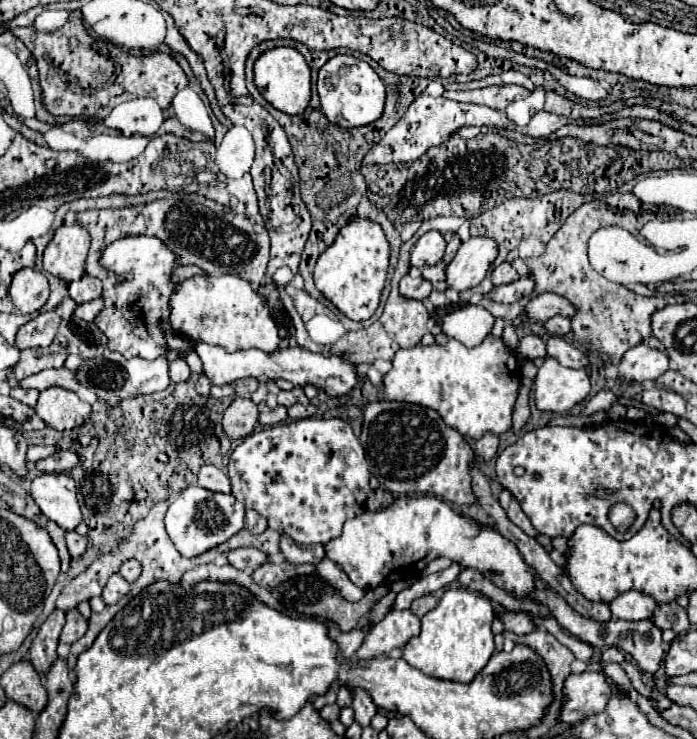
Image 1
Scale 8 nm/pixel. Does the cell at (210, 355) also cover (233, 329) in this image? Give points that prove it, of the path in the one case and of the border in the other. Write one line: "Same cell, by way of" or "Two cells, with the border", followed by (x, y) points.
Two cells, with the border (193, 344), (196, 341), (203, 341), (207, 344), (224, 348), (228, 353), (251, 348), (259, 348), (259, 350), (271, 353), (279, 347)

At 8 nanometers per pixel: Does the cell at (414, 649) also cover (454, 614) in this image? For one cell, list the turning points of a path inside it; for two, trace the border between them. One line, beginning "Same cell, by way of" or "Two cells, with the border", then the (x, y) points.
Same cell, by way of (445, 646)

